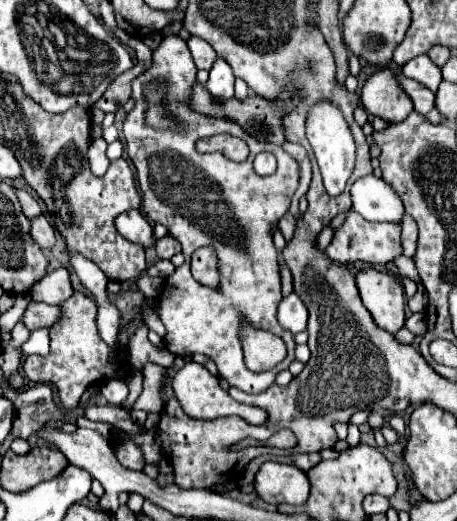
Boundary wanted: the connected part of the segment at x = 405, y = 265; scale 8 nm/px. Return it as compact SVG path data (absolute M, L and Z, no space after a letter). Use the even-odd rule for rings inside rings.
M399 256L393 264L395 264L395 268L397 268L399 276L409 278L409 280L413 280L413 282L419 282L419 274L417 274L417 268L415 268L415 264L413 264L413 258Z

